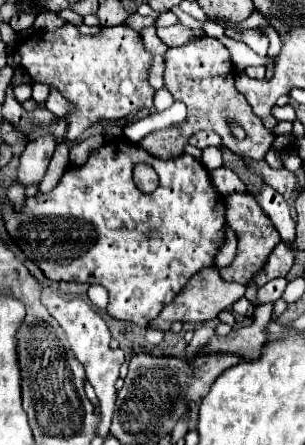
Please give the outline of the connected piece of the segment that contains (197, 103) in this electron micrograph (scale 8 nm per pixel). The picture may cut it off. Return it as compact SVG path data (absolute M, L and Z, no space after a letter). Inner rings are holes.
M209 36L197 39L197 41L189 41L177 49L167 49L163 59L165 59L165 75L163 75L165 89L177 101L183 101L187 105L187 117L181 123L153 131L141 139L141 145L153 157L157 159L179 157L183 153L183 147L189 135L201 129L213 129L223 139L223 145L231 149L233 153L237 153L239 157L253 159L253 161L265 159L267 151L271 149L275 141L275 135L263 127L263 121L255 117L247 99L235 89L235 73L233 73L231 57L220 41ZM229 119L235 119L247 131L247 137L243 141L237 141L235 137L231 137L229 127L227 127Z

